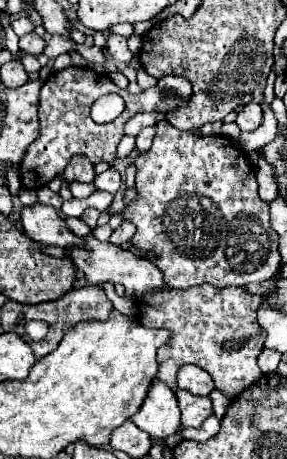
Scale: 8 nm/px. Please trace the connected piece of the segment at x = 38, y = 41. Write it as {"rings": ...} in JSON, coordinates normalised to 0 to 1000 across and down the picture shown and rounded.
{"rings":[[[118,68],[98,72],[98,76],[84,76],[84,81],[70,81],[70,107],[91,111],[98,120],[139,120],[153,102],[160,102],[153,85],[132,81]]]}

